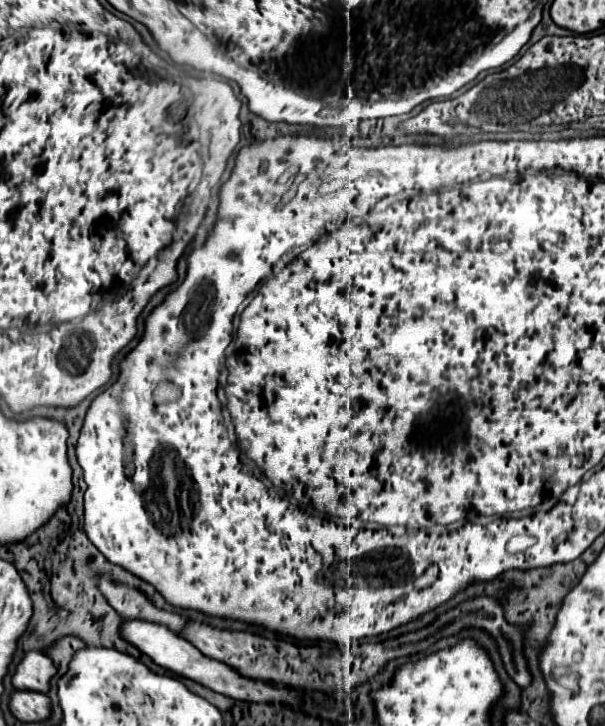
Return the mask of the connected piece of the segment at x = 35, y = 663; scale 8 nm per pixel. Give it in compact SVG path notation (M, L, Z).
M25 652L21 662L15 668L15 674L11 676L11 684L17 690L35 690L35 692L47 692L49 680L55 676L55 668L51 660L43 652Z

